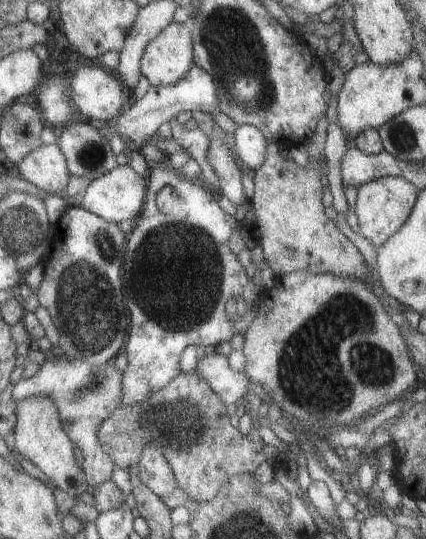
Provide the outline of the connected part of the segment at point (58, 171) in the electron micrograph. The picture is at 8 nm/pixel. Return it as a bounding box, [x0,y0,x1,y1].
[16,142,72,195]

